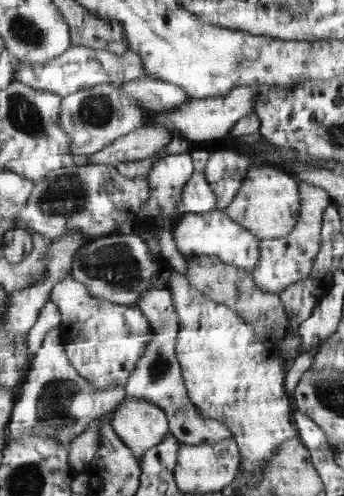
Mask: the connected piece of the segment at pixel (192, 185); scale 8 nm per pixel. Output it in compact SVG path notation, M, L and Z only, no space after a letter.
M196 171L182 193L184 213L210 212L218 209L218 197L204 172Z

